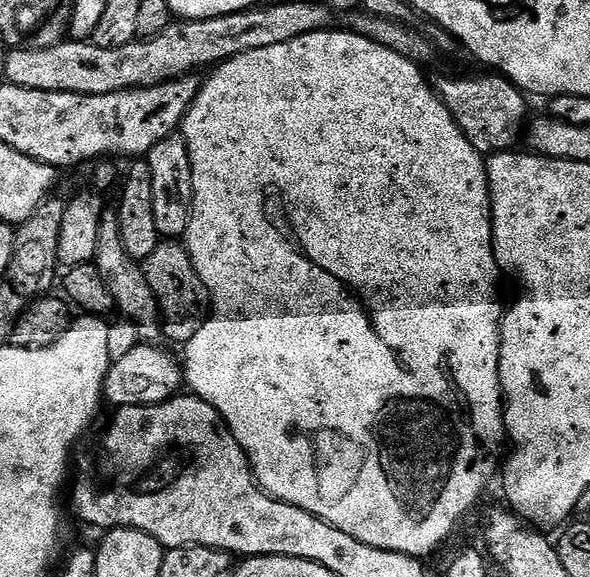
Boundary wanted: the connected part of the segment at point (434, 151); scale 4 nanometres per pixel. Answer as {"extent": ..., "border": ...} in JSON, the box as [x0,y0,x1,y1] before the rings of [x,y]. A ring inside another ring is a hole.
{"extent":[181,29,508,557],"border":[[[328,29],[305,33],[301,37],[293,37],[293,41],[284,41],[282,45],[269,45],[269,49],[253,49],[249,53],[226,59],[208,74],[212,74],[208,79],[202,80],[199,92],[182,121],[181,134],[187,143],[189,161],[193,169],[193,197],[185,246],[193,261],[193,269],[197,277],[201,277],[207,290],[209,314],[203,320],[201,329],[197,329],[197,337],[193,337],[182,348],[181,366],[186,386],[194,395],[209,401],[209,405],[213,405],[213,409],[221,413],[237,445],[241,445],[241,449],[246,453],[251,470],[255,472],[256,483],[268,495],[291,503],[297,509],[313,513],[329,525],[341,529],[341,533],[357,537],[357,541],[365,545],[416,557],[428,557],[427,555],[433,554],[454,533],[455,526],[463,519],[463,514],[482,497],[483,490],[491,483],[491,478],[494,475],[496,478],[505,455],[508,437],[507,428],[503,426],[504,397],[503,386],[499,380],[499,326],[503,323],[505,307],[504,304],[499,304],[501,272],[499,262],[495,259],[495,250],[491,247],[491,188],[487,185],[487,165],[484,156],[480,155],[477,149],[473,149],[473,145],[469,145],[465,133],[461,133],[457,121],[453,121],[449,109],[439,100],[429,79],[427,83],[426,77],[419,71],[422,71],[420,64],[401,57],[401,53],[393,53],[393,49],[385,49],[385,45],[377,45],[377,41],[369,41],[346,29]]]}

